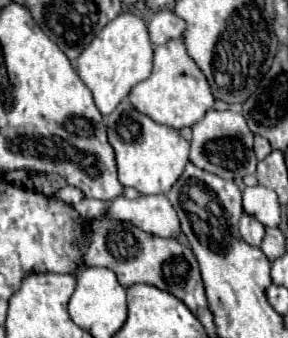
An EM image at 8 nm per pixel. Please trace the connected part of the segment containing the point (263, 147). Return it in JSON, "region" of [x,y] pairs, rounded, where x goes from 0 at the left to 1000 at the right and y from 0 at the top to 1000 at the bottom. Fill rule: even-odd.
{"region":[[[889,399],[889,405],[882,405],[882,447],[889,447],[889,464],[896,464],[896,470],[917,470],[917,464],[938,459],[944,435],[938,435],[938,423],[931,423],[917,405]]]}

